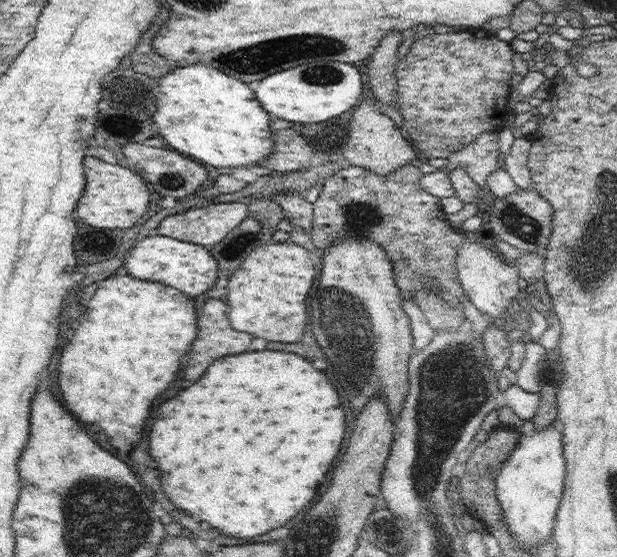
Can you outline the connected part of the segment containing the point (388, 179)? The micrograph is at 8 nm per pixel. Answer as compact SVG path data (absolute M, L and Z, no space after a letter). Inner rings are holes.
M411 164L387 174L379 176L363 166L353 166L338 170L327 182L321 185L321 192L313 204L314 220L309 231L313 245L319 250L329 248L333 242L353 241L354 239L368 239L375 242L389 256L393 264L393 275L397 289L403 300L413 300L413 292L420 287L429 287L436 283L443 300L452 307L461 306L461 298L466 294L458 280L457 256L459 248L468 242L468 236L459 230L450 227L446 215L440 208L440 199L429 194L420 185L422 172L413 168Z

